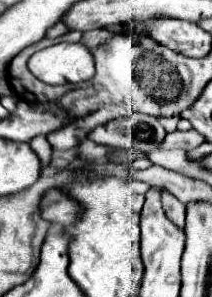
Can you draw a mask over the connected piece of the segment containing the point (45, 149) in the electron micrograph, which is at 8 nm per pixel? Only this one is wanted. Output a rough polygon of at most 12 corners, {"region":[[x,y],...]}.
{"region":[[43,135],[29,145],[41,159],[41,171],[47,169],[53,149]]}

